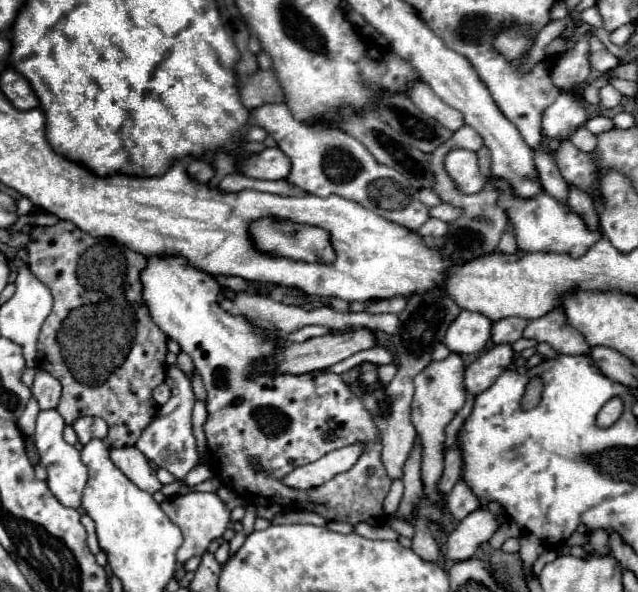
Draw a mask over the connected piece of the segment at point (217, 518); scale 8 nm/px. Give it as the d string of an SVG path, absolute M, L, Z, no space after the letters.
M191 492L191 494L185 494L185 496L173 496L173 498L167 498L167 502L163 502L161 508L183 532L185 542L177 550L177 562L181 562L181 564L187 562L191 556L201 556L203 552L207 552L209 544L215 538L223 536L223 532L227 530L227 524L231 520L229 518L231 510L227 508L227 504L215 492Z

